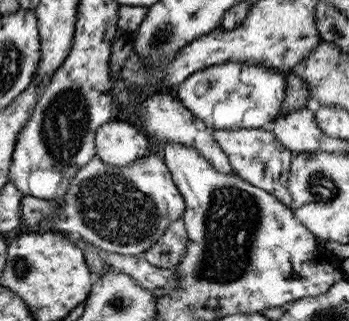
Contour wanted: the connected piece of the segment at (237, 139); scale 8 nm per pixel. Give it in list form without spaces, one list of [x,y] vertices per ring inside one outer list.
[[[268,128],[214,130],[212,138],[219,149],[227,156],[230,169],[235,175],[241,180],[271,193],[286,207],[290,206],[292,200],[287,190],[287,181],[293,154],[281,146],[271,130]]]

